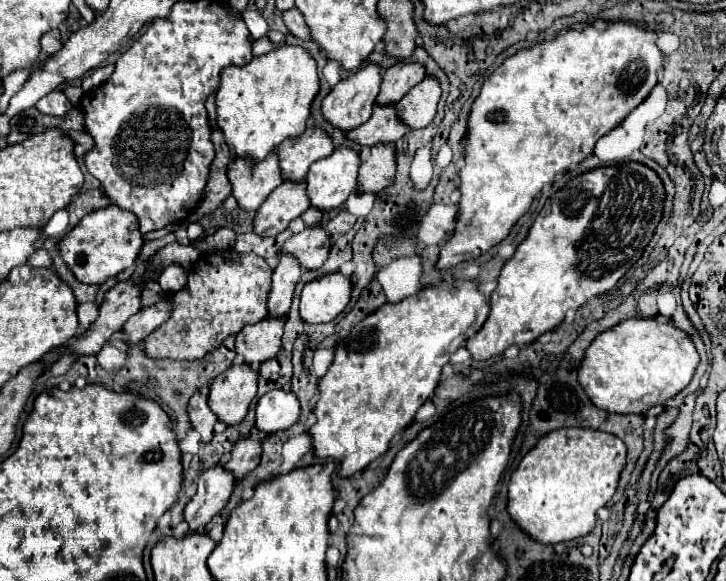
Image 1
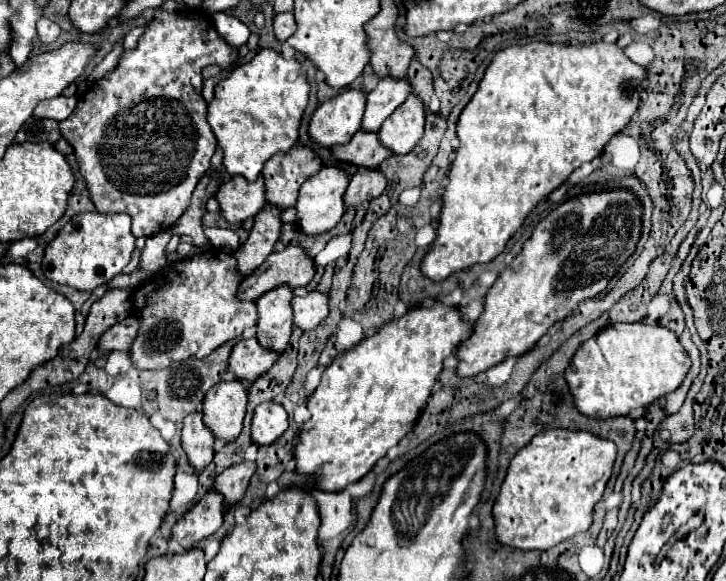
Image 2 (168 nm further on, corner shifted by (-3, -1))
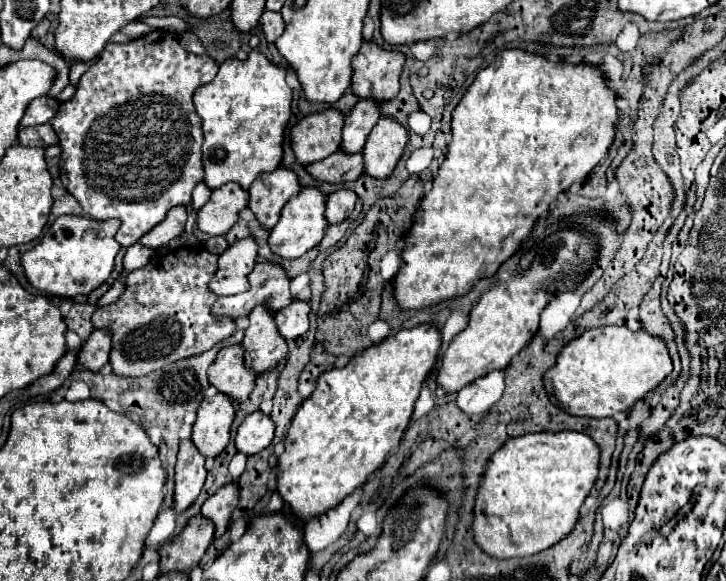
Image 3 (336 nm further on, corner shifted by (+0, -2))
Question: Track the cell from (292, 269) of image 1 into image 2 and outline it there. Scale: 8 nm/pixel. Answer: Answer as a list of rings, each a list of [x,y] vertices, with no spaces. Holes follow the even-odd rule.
[[[280,285],[256,301],[256,339],[264,349],[282,353],[288,347],[292,335],[292,297],[292,289],[288,285]]]

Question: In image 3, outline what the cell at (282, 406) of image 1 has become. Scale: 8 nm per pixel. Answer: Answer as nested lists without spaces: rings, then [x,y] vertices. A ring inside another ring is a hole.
[[[257,410],[257,412],[249,414],[243,420],[243,424],[239,426],[237,436],[235,436],[237,450],[247,454],[247,456],[257,454],[271,444],[273,434],[275,434],[275,424],[273,424],[271,416]]]

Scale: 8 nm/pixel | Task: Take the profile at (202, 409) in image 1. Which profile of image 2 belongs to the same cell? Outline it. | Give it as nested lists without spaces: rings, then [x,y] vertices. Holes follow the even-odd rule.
[[[192,413],[184,419],[182,427],[182,449],[186,451],[188,463],[194,467],[194,473],[200,475],[214,457],[214,435],[208,433],[208,427],[202,421],[202,413]]]

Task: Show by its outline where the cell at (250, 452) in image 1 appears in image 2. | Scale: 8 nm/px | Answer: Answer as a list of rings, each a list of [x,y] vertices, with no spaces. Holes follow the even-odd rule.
[[[244,461],[240,465],[234,465],[234,467],[228,467],[224,473],[218,475],[216,483],[214,483],[214,491],[224,495],[224,507],[232,507],[236,505],[238,501],[242,501],[246,489],[248,489],[248,483],[250,483],[250,477],[254,475],[256,471],[256,463],[254,461]]]

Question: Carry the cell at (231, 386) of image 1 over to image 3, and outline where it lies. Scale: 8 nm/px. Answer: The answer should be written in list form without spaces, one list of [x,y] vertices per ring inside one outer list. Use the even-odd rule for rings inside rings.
[[[217,392],[215,396],[209,396],[201,402],[197,410],[197,420],[193,424],[191,440],[205,458],[217,456],[225,450],[231,438],[233,418],[235,408],[231,396]]]

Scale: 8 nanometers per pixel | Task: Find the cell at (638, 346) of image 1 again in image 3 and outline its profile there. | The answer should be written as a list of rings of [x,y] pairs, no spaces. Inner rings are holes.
[[[599,326],[583,332],[577,340],[571,340],[561,350],[553,370],[545,374],[545,390],[561,410],[573,416],[607,418],[613,416],[615,412],[629,410],[637,400],[655,390],[671,372],[673,372],[671,356],[665,342],[659,336],[651,336],[645,330],[631,332],[627,326]]]

